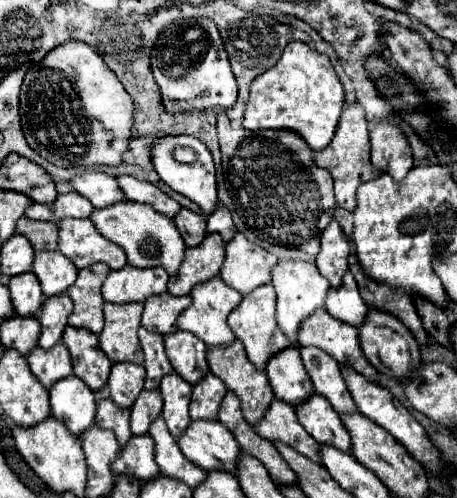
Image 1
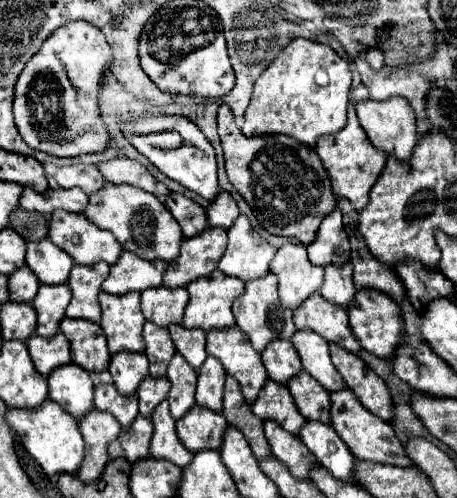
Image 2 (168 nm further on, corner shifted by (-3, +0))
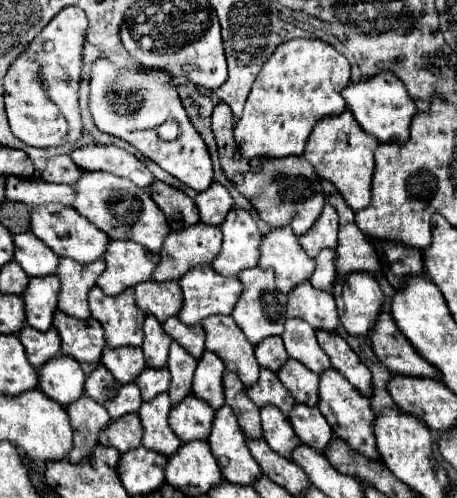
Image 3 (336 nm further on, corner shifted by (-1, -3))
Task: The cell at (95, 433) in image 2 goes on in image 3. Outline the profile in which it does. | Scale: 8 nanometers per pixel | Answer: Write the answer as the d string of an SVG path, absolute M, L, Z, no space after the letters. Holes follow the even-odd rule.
M86 395L70 403L66 407L66 413L74 431L74 447L68 453L68 461L78 463L80 459L86 459L90 451L96 447L98 433L110 423L110 415L94 399Z

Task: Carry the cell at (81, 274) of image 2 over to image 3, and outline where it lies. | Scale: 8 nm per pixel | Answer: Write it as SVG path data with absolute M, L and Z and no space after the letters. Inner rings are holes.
M62 259L58 263L56 275L60 279L60 293L58 293L58 309L66 315L88 319L88 291L96 285L96 279L104 271L104 259L94 263L78 263L74 259Z

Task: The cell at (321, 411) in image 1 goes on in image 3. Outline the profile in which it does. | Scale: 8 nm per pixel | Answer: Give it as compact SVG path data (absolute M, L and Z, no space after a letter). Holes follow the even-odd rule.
M288 359L282 369L278 369L278 379L292 393L298 403L316 405L318 403L318 375L306 369L300 361Z

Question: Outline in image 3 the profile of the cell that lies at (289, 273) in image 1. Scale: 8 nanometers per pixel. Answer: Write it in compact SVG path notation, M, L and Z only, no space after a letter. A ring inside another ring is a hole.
M272 227L262 235L258 265L276 271L276 285L282 293L292 291L296 283L308 281L314 271L314 259L306 255L290 227Z

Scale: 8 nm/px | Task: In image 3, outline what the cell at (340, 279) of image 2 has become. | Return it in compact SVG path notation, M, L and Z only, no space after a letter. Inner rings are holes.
M322 249L314 261L316 261L316 269L310 275L310 283L320 291L332 291L334 279L338 275L336 267L334 267L334 251Z

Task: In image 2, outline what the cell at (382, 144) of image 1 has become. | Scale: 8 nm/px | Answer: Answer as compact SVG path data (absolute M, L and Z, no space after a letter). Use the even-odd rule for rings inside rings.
M394 96L392 100L382 100L382 102L376 102L376 100L358 102L356 112L358 112L358 120L360 120L362 128L366 130L370 142L378 150L382 150L386 156L398 158L400 162L410 160L410 156L412 156L412 152L416 148L416 142L418 142L418 134L416 134L414 112L412 112L410 104L404 98Z

